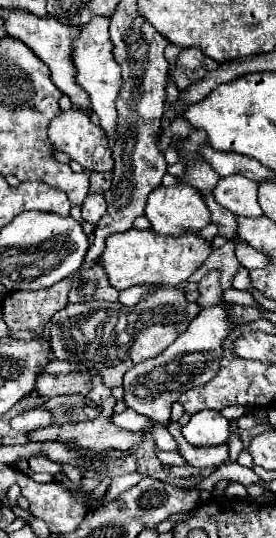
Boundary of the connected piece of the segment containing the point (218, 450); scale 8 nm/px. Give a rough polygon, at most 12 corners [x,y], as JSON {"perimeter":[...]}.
{"perimeter":[[179,421],[169,423],[177,453],[191,467],[219,467],[229,447],[193,447],[185,441]]}

